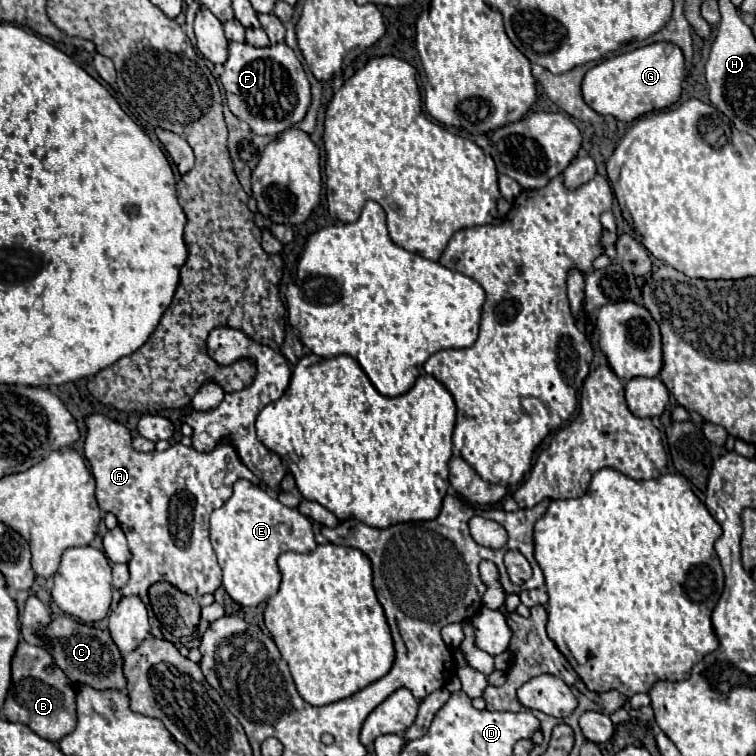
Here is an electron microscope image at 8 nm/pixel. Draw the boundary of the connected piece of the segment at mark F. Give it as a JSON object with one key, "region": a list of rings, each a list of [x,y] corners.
{"region":[[[230,42],[230,54],[224,68],[220,82],[226,92],[228,108],[236,118],[248,122],[258,136],[280,134],[306,116],[310,106],[310,82],[302,62],[284,42],[266,48]]]}

